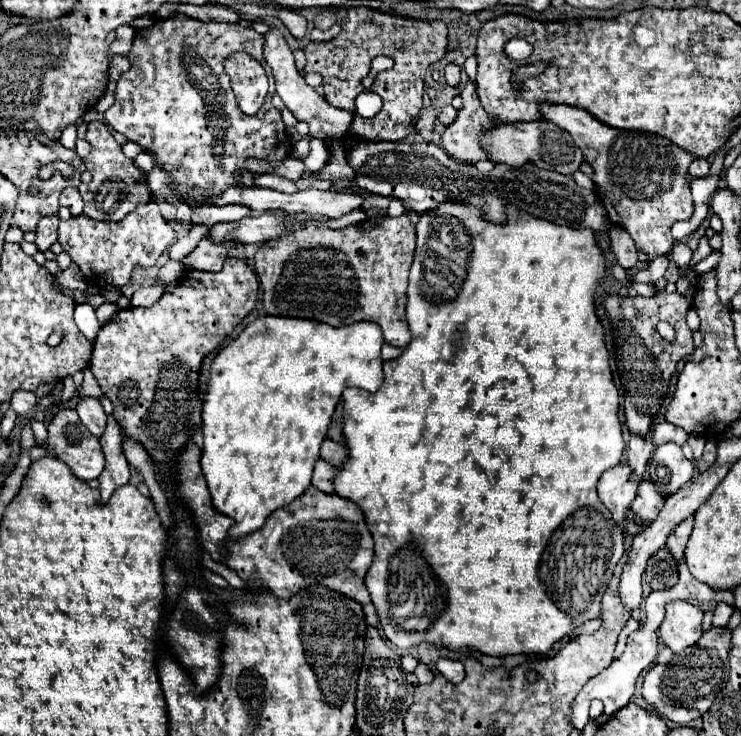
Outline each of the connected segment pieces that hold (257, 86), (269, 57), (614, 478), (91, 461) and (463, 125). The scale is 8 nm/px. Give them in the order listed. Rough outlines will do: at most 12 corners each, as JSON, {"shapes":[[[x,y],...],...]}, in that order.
{"shapes":[[[237,51],[223,67],[241,110],[257,113],[267,96],[267,73]],[[277,27],[265,61],[285,107],[311,137],[341,139],[353,115],[329,105],[299,73]],[[625,463],[603,473],[597,487],[617,525],[637,495]],[[75,409],[49,423],[49,451],[77,479],[91,481],[105,467],[99,439]],[[473,81],[463,87],[463,107],[441,135],[441,147],[465,163],[487,159],[479,143],[483,117]]]}

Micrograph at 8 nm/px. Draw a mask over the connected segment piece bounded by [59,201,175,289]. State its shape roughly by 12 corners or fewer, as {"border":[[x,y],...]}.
{"border":[[149,201],[121,223],[61,221],[93,287],[123,287],[175,231]]}

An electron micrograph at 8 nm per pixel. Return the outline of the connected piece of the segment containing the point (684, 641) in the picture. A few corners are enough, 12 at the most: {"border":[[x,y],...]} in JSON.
{"border":[[689,601],[665,605],[661,641],[679,653],[703,635],[703,611]]}

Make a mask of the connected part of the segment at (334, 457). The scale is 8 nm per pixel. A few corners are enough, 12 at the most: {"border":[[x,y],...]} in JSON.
{"border":[[325,439],[321,457],[331,465],[343,465],[349,457],[347,445]]}

